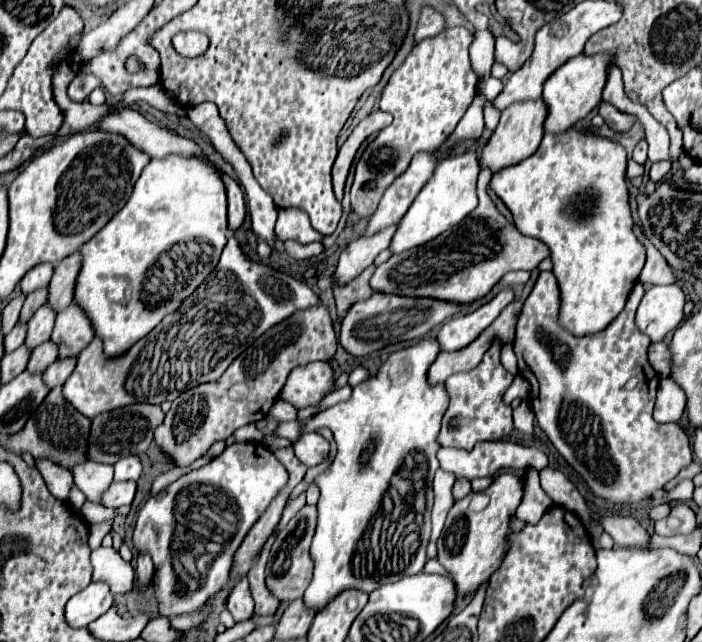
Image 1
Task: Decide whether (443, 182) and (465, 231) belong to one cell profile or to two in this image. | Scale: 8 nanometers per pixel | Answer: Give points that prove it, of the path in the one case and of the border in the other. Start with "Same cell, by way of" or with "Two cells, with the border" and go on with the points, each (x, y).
Two cells, with the border (427, 243), (446, 233), (455, 225), (458, 225), (477, 207), (478, 195), (476, 184), (478, 183), (480, 170)

